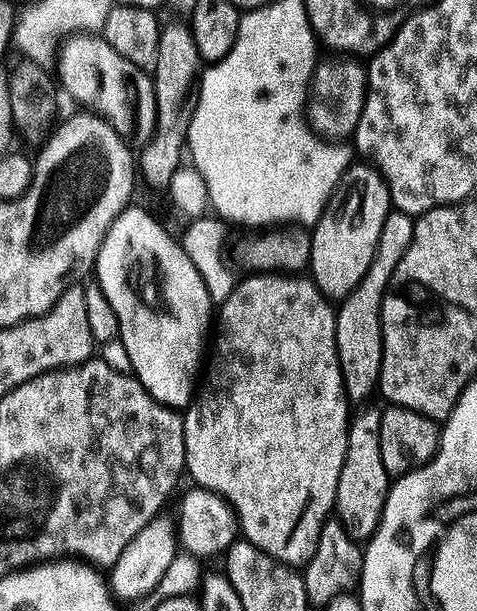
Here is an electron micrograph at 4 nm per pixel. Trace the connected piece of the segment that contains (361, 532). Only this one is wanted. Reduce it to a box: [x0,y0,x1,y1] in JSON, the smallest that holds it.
[335,406,390,542]

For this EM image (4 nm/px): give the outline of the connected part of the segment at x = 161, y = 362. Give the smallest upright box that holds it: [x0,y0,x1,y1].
[94,206,214,410]

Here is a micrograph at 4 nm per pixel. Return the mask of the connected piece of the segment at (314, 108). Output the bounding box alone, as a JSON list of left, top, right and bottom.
[306,58,368,142]

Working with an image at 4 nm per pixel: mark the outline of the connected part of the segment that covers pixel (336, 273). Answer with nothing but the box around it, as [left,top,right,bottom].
[307,162,393,302]

